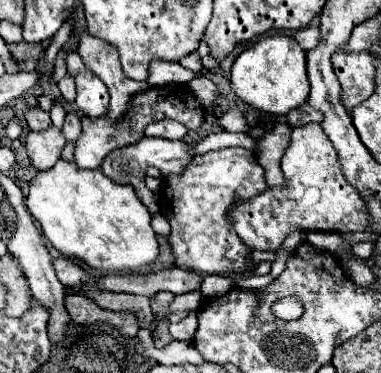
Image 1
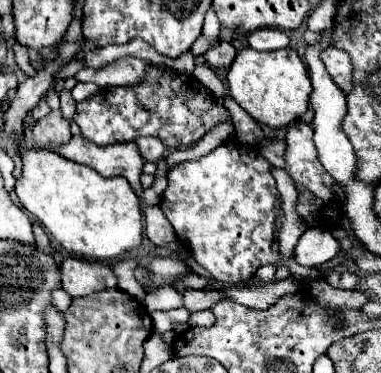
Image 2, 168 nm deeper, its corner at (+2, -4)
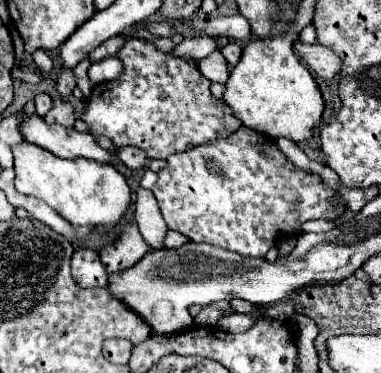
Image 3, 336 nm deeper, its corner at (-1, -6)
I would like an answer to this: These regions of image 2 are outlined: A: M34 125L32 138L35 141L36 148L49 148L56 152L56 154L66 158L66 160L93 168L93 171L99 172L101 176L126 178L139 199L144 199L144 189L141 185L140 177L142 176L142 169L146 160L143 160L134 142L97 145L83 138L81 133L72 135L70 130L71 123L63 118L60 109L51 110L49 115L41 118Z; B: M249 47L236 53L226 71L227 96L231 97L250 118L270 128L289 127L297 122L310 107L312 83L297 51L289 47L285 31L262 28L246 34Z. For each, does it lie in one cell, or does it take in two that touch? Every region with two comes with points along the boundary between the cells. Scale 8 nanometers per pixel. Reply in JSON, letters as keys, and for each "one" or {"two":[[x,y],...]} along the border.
{"A":{"two":[[72,135],[67,142],[53,142],[49,147]]},"B":{"two":[[249,47],[259,50],[288,47]]}}

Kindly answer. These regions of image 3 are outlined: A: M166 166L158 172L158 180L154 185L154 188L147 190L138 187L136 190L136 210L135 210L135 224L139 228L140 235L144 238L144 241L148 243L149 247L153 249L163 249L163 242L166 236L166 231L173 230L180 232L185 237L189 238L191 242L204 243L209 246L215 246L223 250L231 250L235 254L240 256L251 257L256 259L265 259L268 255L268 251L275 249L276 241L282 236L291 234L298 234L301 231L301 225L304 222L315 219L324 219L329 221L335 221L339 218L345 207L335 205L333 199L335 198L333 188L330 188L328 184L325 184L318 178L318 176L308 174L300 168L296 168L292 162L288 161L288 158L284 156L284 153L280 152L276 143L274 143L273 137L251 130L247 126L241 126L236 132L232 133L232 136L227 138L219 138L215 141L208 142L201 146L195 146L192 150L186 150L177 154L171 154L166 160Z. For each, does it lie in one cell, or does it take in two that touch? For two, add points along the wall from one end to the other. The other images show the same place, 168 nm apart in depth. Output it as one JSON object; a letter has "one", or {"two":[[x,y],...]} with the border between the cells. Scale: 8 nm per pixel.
{"A":{"two":[[151,190],[159,210],[168,229]]}}

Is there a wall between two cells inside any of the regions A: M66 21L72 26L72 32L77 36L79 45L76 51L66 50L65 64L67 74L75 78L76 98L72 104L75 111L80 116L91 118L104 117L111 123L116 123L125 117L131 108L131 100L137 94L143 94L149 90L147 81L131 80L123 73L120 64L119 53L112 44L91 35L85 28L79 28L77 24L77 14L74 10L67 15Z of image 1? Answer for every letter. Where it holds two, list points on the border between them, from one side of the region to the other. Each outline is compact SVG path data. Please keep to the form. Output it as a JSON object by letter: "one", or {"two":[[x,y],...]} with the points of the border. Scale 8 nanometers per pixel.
{"A":{"two":[[75,51],[104,83],[108,91],[109,100],[103,113],[104,116]]}}

